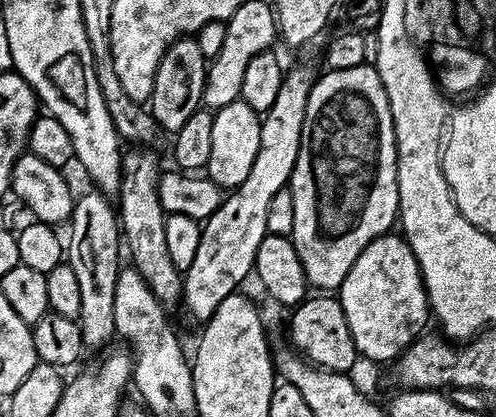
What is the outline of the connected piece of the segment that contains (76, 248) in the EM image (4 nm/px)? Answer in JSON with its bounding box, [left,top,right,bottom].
[65,159,120,350]

